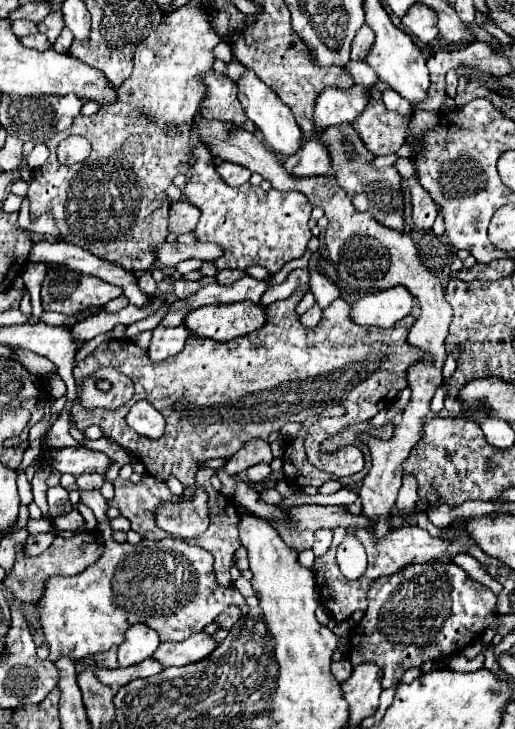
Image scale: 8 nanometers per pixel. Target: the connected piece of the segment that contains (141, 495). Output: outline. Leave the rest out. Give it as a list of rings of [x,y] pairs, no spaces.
[[[145,474],[139,484],[119,478],[119,484],[115,482],[115,496],[109,504],[119,508],[121,516],[125,516],[131,522],[131,528],[143,538],[163,538],[165,532],[157,530],[153,522],[153,510],[157,510],[159,502],[169,498],[173,498],[173,494],[167,484]]]

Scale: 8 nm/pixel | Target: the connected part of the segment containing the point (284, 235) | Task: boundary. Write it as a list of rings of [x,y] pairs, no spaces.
[[[205,146],[195,148],[195,166],[191,168],[191,178],[183,188],[187,202],[201,210],[201,218],[193,230],[199,242],[215,242],[223,248],[223,256],[213,264],[217,270],[243,270],[251,264],[259,264],[275,274],[289,260],[301,258],[311,240],[311,230],[307,226],[311,216],[311,204],[303,192],[279,192],[274,188],[264,191],[261,186],[251,186],[249,182],[231,188],[221,182],[221,176],[211,164],[211,154]]]

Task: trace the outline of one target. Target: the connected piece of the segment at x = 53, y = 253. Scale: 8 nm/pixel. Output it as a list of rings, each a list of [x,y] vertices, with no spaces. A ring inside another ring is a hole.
[[[37,242],[31,250],[31,262],[45,262],[45,264],[61,264],[67,268],[73,268],[81,274],[97,276],[109,284],[115,284],[123,288],[123,294],[127,296],[129,304],[143,308],[151,304],[151,296],[139,290],[137,276],[133,272],[127,272],[121,266],[115,266],[103,258],[97,258],[95,254],[67,244],[67,242]]]

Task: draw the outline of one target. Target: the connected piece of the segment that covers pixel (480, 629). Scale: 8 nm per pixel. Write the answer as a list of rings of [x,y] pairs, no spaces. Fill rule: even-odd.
[[[453,562],[411,564],[397,574],[381,576],[369,584],[367,600],[369,608],[365,612],[365,618],[359,622],[359,626],[351,630],[349,636],[351,642],[349,660],[355,662],[357,656],[361,658],[361,662],[369,660],[377,664],[383,670],[383,688],[395,686],[403,676],[403,672],[411,666],[421,666],[427,660],[437,662],[447,656],[459,654],[459,650],[473,644],[493,624],[497,616],[497,596],[487,586],[473,580],[463,568],[459,568]]]

